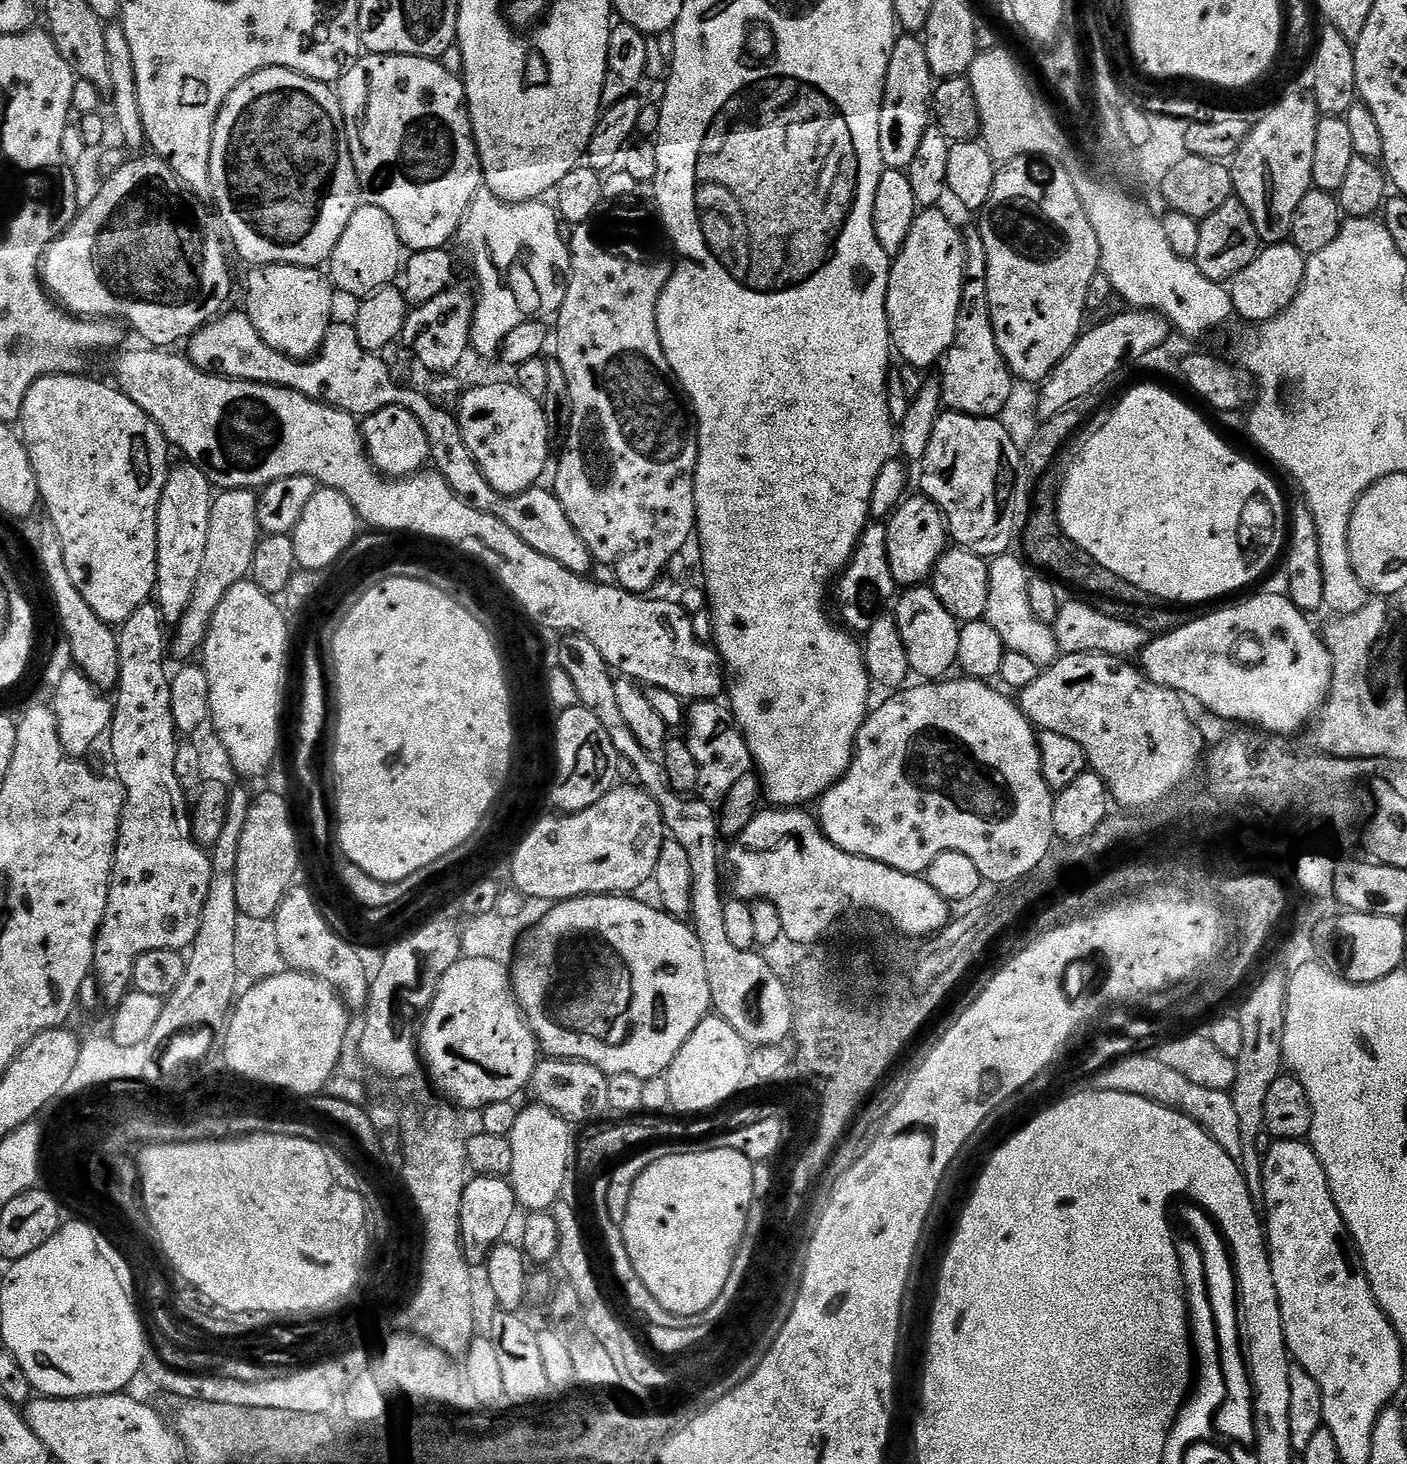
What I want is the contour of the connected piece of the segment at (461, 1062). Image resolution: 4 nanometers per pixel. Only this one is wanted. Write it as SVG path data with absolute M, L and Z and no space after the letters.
M463 957L458 962L454 962L454 966L450 966L450 970L446 970L446 974L442 978L440 987L436 990L436 997L432 999L432 1007L424 1013L422 1023L418 1028L418 1039L420 1042L420 1055L422 1057L423 1067L428 1068L428 1076L432 1079L432 1084L437 1088L439 1095L445 1101L451 1102L457 1109L476 1108L475 1110L483 1110L497 1104L503 1100L512 1100L520 1091L527 1089L532 1083L532 1075L538 1063L538 1045L536 1036L532 1033L532 1027L528 1025L528 1021L524 1018L524 1012L520 1008L519 1002L516 1000L516 991L512 989L512 978L509 969L498 961L492 961L490 958L468 958Z

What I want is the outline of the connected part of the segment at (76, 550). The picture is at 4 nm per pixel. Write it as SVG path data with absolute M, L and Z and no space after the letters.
M45 378L36 380L34 386L26 394L26 402L22 406L18 424L22 429L24 447L32 459L32 469L40 487L40 498L43 507L48 507L46 516L57 527L58 538L61 539L62 553L65 555L67 573L73 579L74 586L89 603L98 618L107 622L122 622L128 614L136 609L137 604L145 603L146 598L154 592L154 565L158 554L158 506L160 505L160 489L168 480L172 469L170 462L170 445L160 435L160 428L144 412L137 409L119 387L104 388L100 380L80 380L84 378Z

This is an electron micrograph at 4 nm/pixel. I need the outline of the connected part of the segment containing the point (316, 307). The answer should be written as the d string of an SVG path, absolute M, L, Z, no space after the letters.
M261 264L253 267L248 276L248 293L244 296L243 307L246 309L250 322L254 322L254 330L262 334L262 342L283 356L289 356L301 362L307 362L317 355L328 329L334 323L332 317L332 296L334 289L331 279L320 268L303 268L289 264Z

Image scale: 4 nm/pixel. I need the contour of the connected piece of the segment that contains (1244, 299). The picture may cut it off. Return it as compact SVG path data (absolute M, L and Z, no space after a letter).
M1290 242L1270 244L1261 247L1259 254L1230 282L1232 310L1237 317L1252 320L1253 325L1259 326L1266 320L1273 320L1294 302L1298 290L1304 281L1308 261Z

